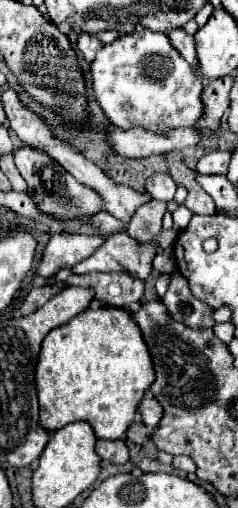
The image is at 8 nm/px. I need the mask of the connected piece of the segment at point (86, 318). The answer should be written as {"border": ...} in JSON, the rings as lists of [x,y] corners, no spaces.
{"border":[[[86,308],[68,324],[54,328],[42,342],[36,366],[42,426],[52,432],[70,422],[86,420],[100,440],[122,440],[144,392],[154,382],[156,372],[150,356],[140,326],[122,308]]]}

